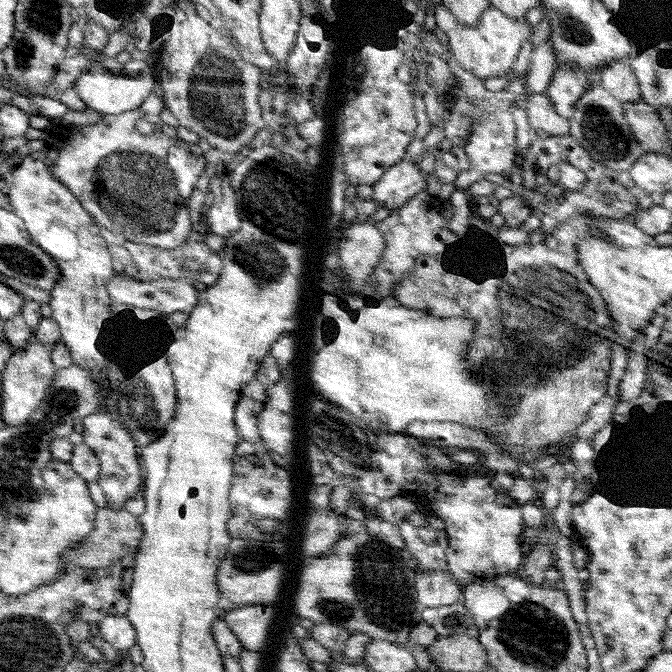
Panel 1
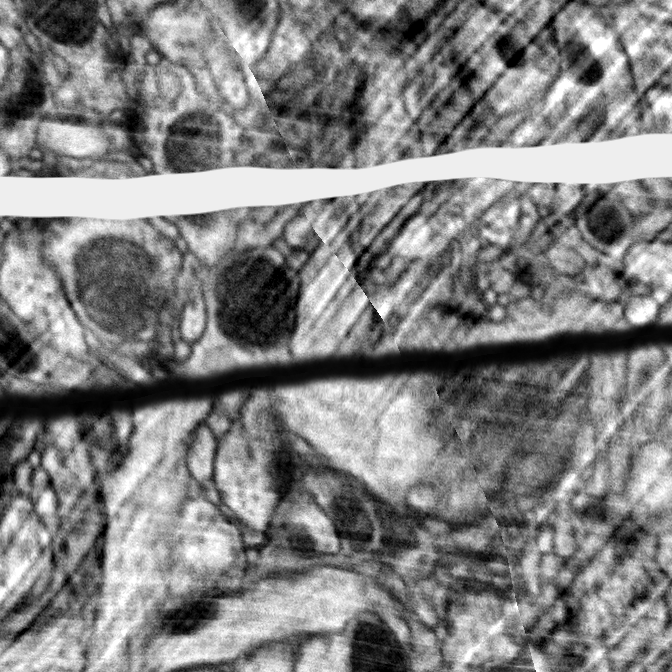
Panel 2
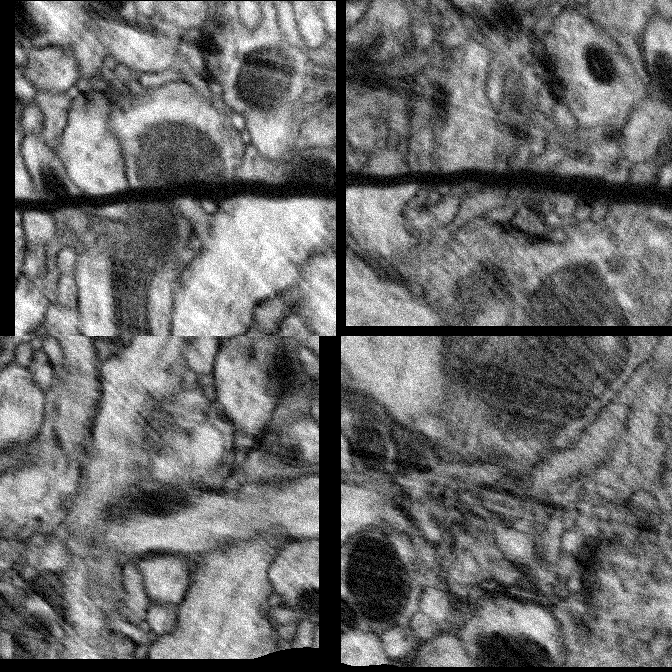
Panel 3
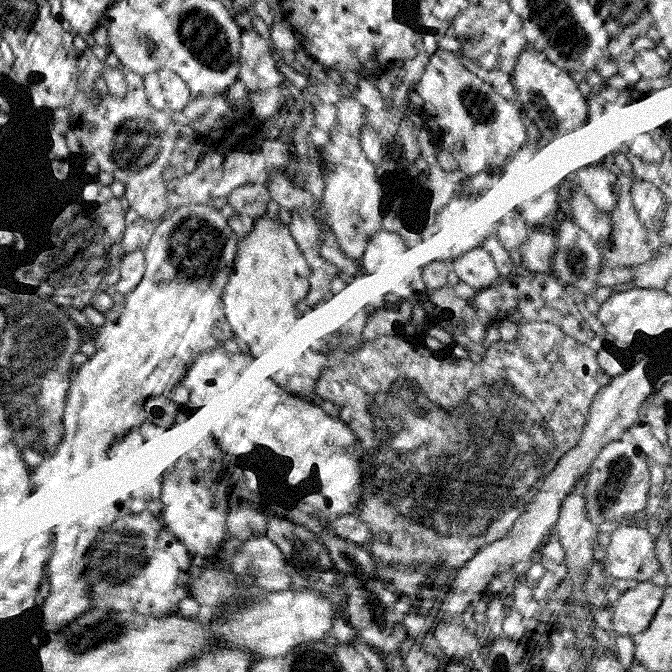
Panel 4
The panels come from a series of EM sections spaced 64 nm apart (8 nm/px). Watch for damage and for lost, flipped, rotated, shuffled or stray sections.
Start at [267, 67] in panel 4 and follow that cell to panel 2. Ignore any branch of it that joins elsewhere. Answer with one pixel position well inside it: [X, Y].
[290, 47]

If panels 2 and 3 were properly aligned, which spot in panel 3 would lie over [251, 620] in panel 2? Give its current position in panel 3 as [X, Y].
[232, 519]

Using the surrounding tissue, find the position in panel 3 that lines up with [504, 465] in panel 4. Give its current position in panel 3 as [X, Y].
[574, 369]

